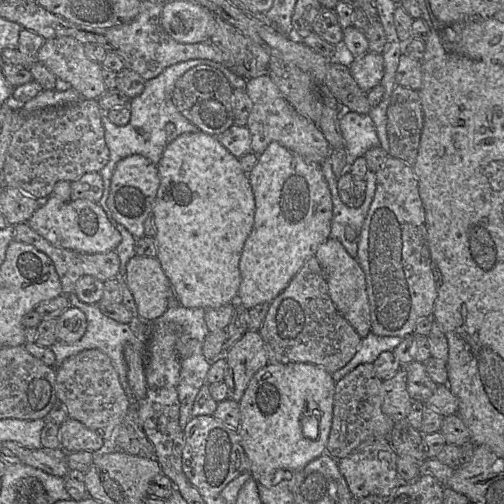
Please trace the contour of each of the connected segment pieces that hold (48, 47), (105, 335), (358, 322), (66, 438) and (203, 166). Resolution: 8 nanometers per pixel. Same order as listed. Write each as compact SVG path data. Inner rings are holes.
M72 37L45 40L36 60L57 78L70 83L84 99L98 99L107 90L101 64L88 58L84 44Z
M76 293L69 295L70 305L80 309L87 318L87 330L83 337L73 343L73 344L66 344L61 341L57 341L53 346L51 346L51 350L55 354L55 365L54 367L57 369L67 358L78 354L81 351L88 350L88 349L98 349L105 353L113 362L113 365L118 373L120 383L128 396L129 400L132 403L137 402L138 400L134 397L134 393L132 388L130 387L128 381L128 372L126 361L124 359L123 350L126 345L131 345L134 350L143 356L144 359L144 375L145 375L145 366L146 366L146 346L147 342L142 342L137 336L134 334L130 325L120 323L112 318L107 317L102 313L98 304L87 304L79 300Z
M331 237L319 245L314 257L324 270L329 295L338 313L349 322L361 338L365 338L371 332L370 305L365 274L357 258L352 258L343 245Z
M72 418L60 424L59 438L61 448L67 453L99 452L106 449L104 439L97 432Z
M202 131L197 133L185 133L178 136L175 140L169 143L162 157L157 164L160 184L157 196L154 200L152 208L152 217L156 225L156 240L157 259L161 267L168 277L179 304L186 308L218 308L228 303L236 302L239 287L241 284L241 274L239 262L246 239L249 237L254 224L255 200L248 174L246 174L239 162L239 159L233 156L215 136L206 134Z

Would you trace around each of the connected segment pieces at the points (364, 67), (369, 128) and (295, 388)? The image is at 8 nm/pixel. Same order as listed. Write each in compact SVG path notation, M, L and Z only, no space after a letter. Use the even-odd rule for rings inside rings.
M366 52L360 57L353 58L349 70L361 90L367 93L373 87L381 84L384 75L383 55Z
M344 110L339 117L339 130L344 139L348 167L371 148L380 146L374 123L369 114Z
M269 363L255 373L239 402L238 434L257 483L272 487L278 469L301 470L326 452L335 384L332 375L323 367L309 363ZM310 417L318 419L316 439L308 438L303 431L303 420Z

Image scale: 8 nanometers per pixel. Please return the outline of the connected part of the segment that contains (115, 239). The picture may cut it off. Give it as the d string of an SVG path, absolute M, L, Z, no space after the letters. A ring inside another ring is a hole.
M50 195L41 201L38 209L27 221L27 225L55 247L86 254L115 251L122 239L120 232L109 221L102 207L85 199L61 201Z

